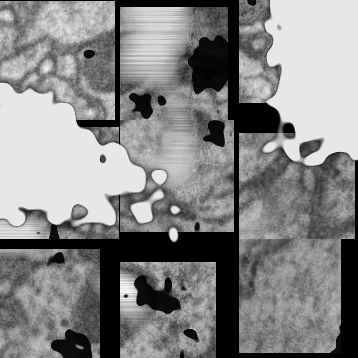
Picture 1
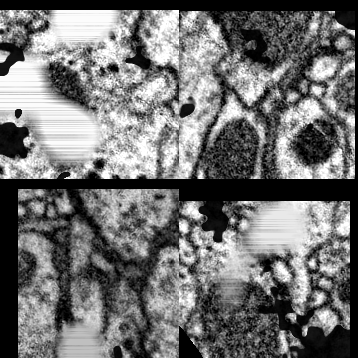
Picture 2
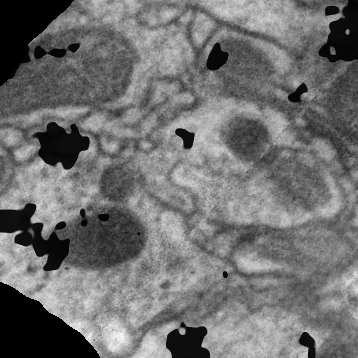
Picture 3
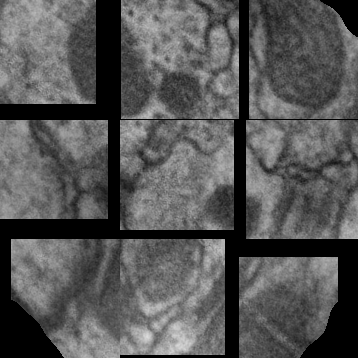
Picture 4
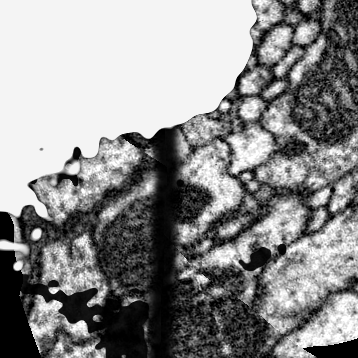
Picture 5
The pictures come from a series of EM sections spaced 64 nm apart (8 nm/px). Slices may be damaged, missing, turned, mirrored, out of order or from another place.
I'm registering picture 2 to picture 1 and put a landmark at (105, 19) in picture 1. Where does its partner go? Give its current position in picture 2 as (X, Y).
(187, 140)

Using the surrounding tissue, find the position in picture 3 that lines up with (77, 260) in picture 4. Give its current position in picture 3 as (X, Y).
(283, 297)

